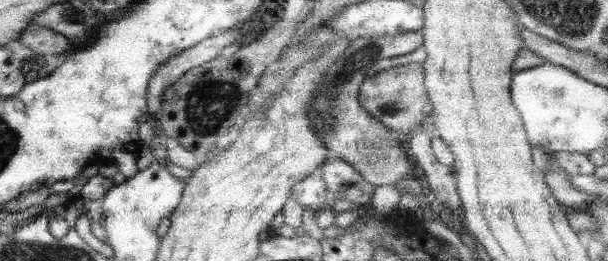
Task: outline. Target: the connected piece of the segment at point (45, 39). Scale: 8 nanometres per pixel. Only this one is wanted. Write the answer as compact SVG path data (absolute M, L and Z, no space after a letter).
M28 24L19 33L18 40L20 45L30 49L33 54L41 56L46 54L60 56L69 46L66 37L62 37L50 28L34 24Z

